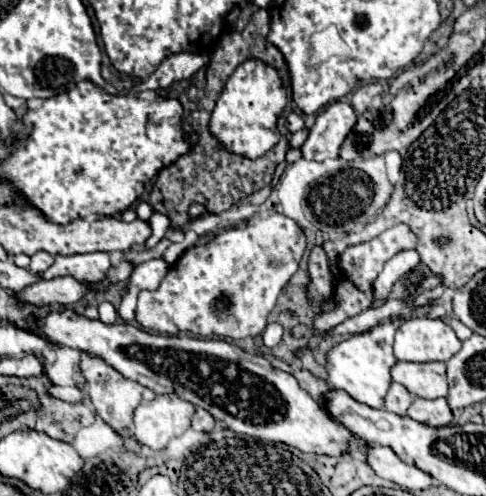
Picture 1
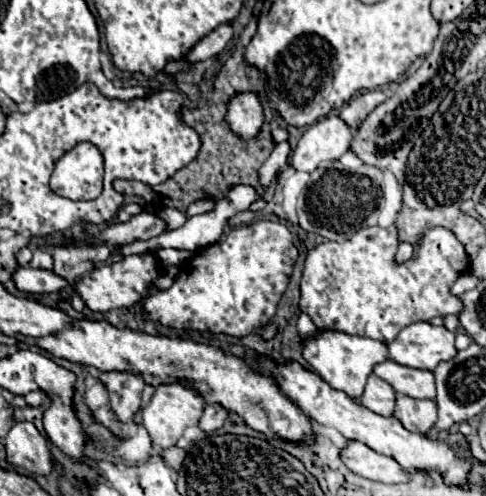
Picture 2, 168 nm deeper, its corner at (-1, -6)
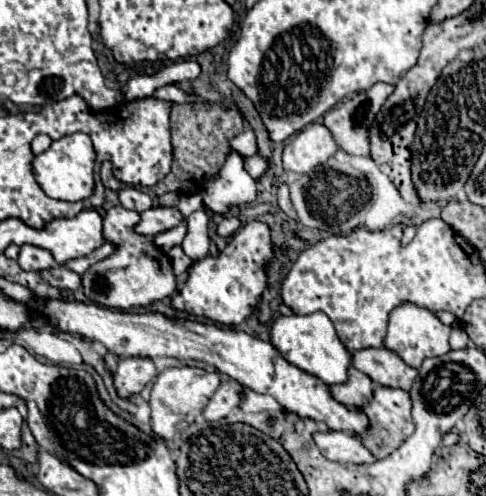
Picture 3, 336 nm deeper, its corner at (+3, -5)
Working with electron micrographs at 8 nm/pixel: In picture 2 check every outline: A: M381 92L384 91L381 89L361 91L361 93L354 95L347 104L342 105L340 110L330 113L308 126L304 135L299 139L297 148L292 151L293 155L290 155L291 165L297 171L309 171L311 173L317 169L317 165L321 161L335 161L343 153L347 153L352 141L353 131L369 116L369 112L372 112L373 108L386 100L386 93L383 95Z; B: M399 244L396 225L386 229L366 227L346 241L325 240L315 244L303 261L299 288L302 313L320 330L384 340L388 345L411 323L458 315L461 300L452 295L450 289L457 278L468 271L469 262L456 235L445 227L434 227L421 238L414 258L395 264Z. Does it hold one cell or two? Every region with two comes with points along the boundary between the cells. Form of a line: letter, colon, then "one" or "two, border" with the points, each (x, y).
A: two, border (335, 112), (344, 121), (353, 130)
B: one

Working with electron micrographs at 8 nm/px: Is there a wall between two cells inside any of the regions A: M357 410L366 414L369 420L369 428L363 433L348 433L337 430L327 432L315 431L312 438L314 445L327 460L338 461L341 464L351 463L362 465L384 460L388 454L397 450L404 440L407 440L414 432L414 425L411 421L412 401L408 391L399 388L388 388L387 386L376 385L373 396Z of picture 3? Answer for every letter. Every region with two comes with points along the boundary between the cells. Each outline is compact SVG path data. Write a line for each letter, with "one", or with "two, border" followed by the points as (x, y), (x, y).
A: two, border (351, 435), (364, 447), (376, 460)

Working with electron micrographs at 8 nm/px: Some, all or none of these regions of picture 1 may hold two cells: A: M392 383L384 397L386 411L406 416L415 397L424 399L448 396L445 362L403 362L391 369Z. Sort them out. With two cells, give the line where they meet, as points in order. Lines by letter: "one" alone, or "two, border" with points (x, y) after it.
A: two, border (392, 382), (399, 382), (414, 397)

